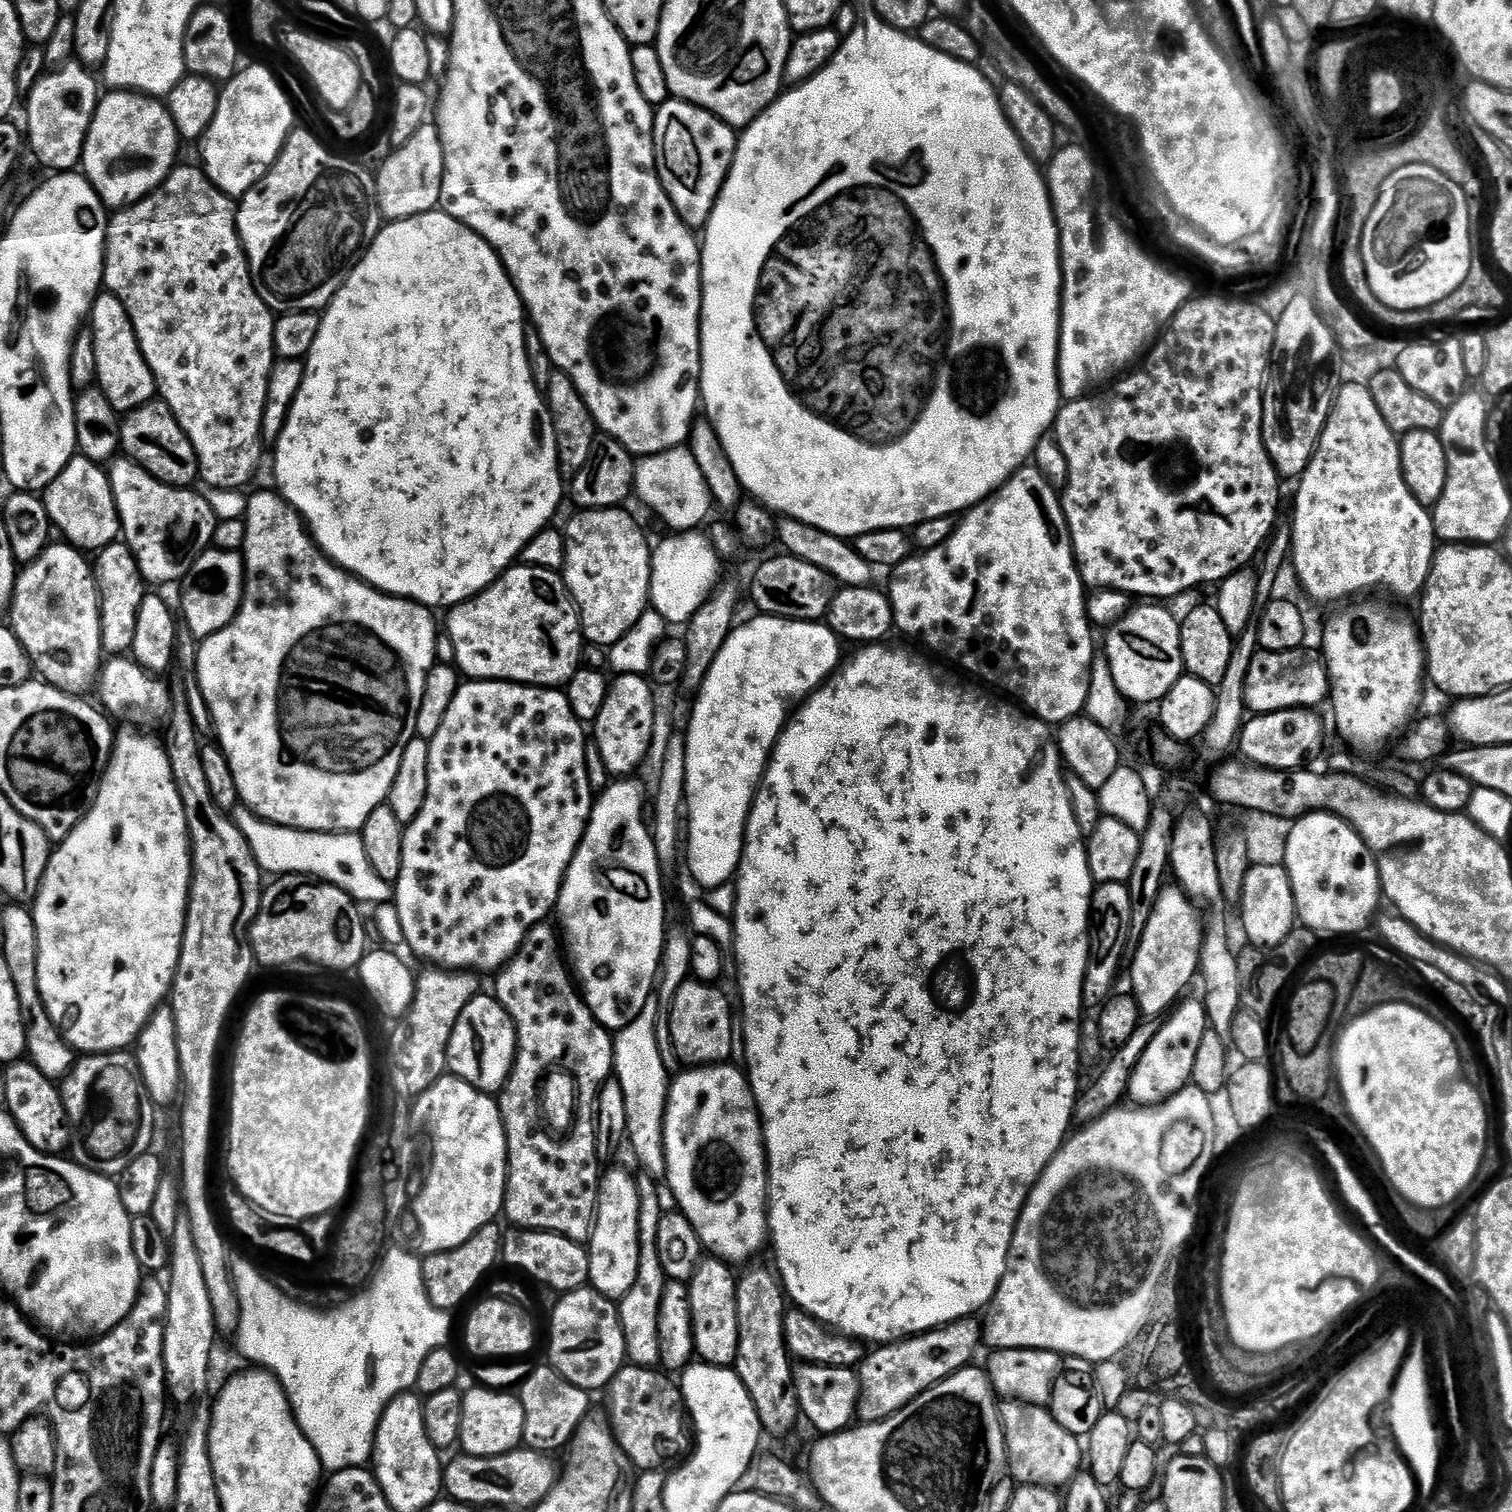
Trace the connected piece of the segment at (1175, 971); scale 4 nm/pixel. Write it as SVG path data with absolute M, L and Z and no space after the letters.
M1164 886L1153 906L1149 921L1146 922L1145 933L1136 952L1130 956L1132 962L1131 995L1136 997L1136 1004L1145 1017L1160 1015L1174 1000L1179 1001L1188 983L1197 979L1200 967L1200 952L1203 949L1205 925L1202 916L1196 913L1197 905L1193 903L1187 892L1179 886Z

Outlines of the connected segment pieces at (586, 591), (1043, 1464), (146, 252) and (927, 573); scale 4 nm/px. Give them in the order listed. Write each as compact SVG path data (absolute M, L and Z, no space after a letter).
M623 507L581 511L566 529L564 584L580 613L585 641L611 646L650 608L652 553L640 524Z
M1004 1402L999 1405L1004 1427L1006 1468L1017 1485L1033 1484L1063 1489L1076 1479L1082 1468L1082 1444L1074 1434L1062 1430L1047 1407L1038 1404Z
M183 164L173 168L172 173L149 196L128 208L121 208L111 213L108 221L108 237L104 243L103 287L111 295L117 296L122 306L126 306L142 354L156 379L159 399L165 400L170 410L174 410L174 418L178 418L182 430L188 435L194 446L200 463L199 479L206 481L210 486L240 490L244 488L243 484L247 480L249 482L255 477L256 467L262 455L262 418L264 407L267 404L268 376L274 365L276 321L272 309L266 306L266 302L262 302L248 269L248 255L244 253L244 245L240 242L240 232L236 228L237 201L226 195L204 172L203 167L191 168L190 165Z
M1025 466L996 489L986 500L981 500L975 508L967 509L966 515L957 523L954 534L944 543L943 548L930 548L913 554L906 562L891 569L892 581L886 587L888 601L892 603L892 618L897 629L901 628L908 636L921 640L934 651L949 652L954 659L968 672L977 672L988 680L997 680L1009 697L1015 698L1031 715L1037 716L1049 726L1059 726L1075 716L1081 715L1088 706L1088 687L1092 681L1092 649L1093 625L1088 618L1086 603L1086 585L1080 577L1080 569L1076 567L1076 556L1072 553L1072 539L1068 533L1068 523L1064 517L1064 505L1061 497L1052 489L1052 484L1033 466Z

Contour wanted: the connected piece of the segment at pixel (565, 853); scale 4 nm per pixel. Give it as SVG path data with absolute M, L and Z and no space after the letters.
M473 680L461 683L459 690L454 694L454 702L450 702L450 710L446 710L446 718L442 718L442 726L438 726L438 734L428 741L430 746L430 778L426 786L426 802L422 802L422 810L406 825L404 830L404 841L402 842L402 870L398 874L394 885L394 905L396 904L396 916L400 919L400 932L404 935L404 940L408 943L408 948L420 960L425 960L425 965L435 966L440 970L467 970L473 974L480 972L492 972L504 967L513 954L522 946L526 934L535 924L545 923L553 915L556 902L560 898L560 887L564 885L564 875L568 873L570 862L576 853L576 847L580 845L580 839L584 836L584 831L588 829L588 819L592 816L592 806L594 803L594 791L590 778L587 776L586 766L586 737L584 738L585 725L570 710L570 702L563 691L556 688L542 688L534 684L514 684L510 680Z

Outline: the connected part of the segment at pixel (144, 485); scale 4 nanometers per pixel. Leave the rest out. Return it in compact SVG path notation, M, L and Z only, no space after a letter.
M116 458L111 461L108 481L112 483L112 493L116 499L116 509L120 515L120 530L123 543L134 554L138 562L138 570L144 575L145 581L152 584L172 584L183 581L184 575L196 559L207 552L212 544L212 535L216 529L218 519L214 510L191 487L175 488L163 484L154 478L142 466L133 460Z

